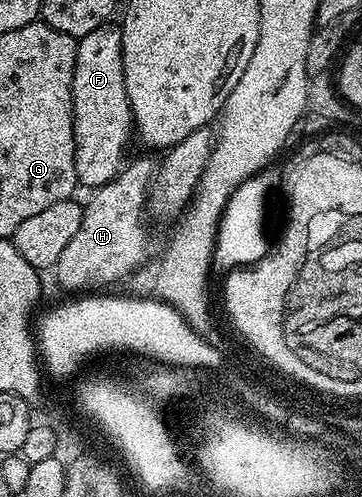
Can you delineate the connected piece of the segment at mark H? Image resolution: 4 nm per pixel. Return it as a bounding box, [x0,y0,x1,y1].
[52,158,156,292]

